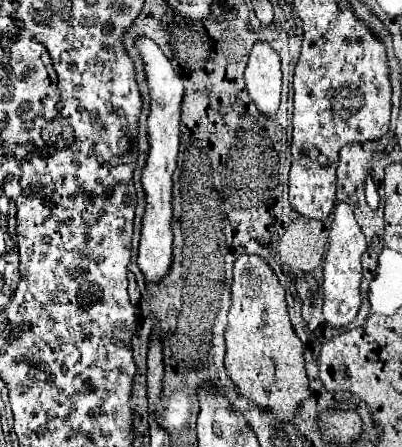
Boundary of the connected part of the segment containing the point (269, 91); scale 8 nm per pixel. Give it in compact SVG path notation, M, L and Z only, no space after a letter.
M258 41L252 47L244 79L250 99L258 107L258 111L264 117L274 117L280 107L282 71L278 53L266 41Z

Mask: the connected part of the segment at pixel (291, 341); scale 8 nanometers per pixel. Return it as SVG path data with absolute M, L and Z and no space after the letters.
M240 255L234 263L232 307L228 313L228 327L226 327L224 365L226 365L228 377L236 385L238 395L252 401L258 409L270 411L278 421L294 421L302 401L310 397L308 377L306 377L306 369L304 369L304 345L290 325L284 289L282 289L278 277L274 275L274 271L258 255Z

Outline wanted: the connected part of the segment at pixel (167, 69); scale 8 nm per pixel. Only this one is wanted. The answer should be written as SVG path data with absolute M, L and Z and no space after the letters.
M140 37L136 47L144 59L144 69L148 77L152 107L148 117L148 133L150 133L150 155L142 173L142 185L146 191L146 211L142 219L142 237L140 237L140 251L138 251L138 267L148 283L162 281L168 275L172 265L172 173L176 169L178 147L180 147L180 105L184 99L184 83L182 77L174 71L172 63L160 51L160 47Z

